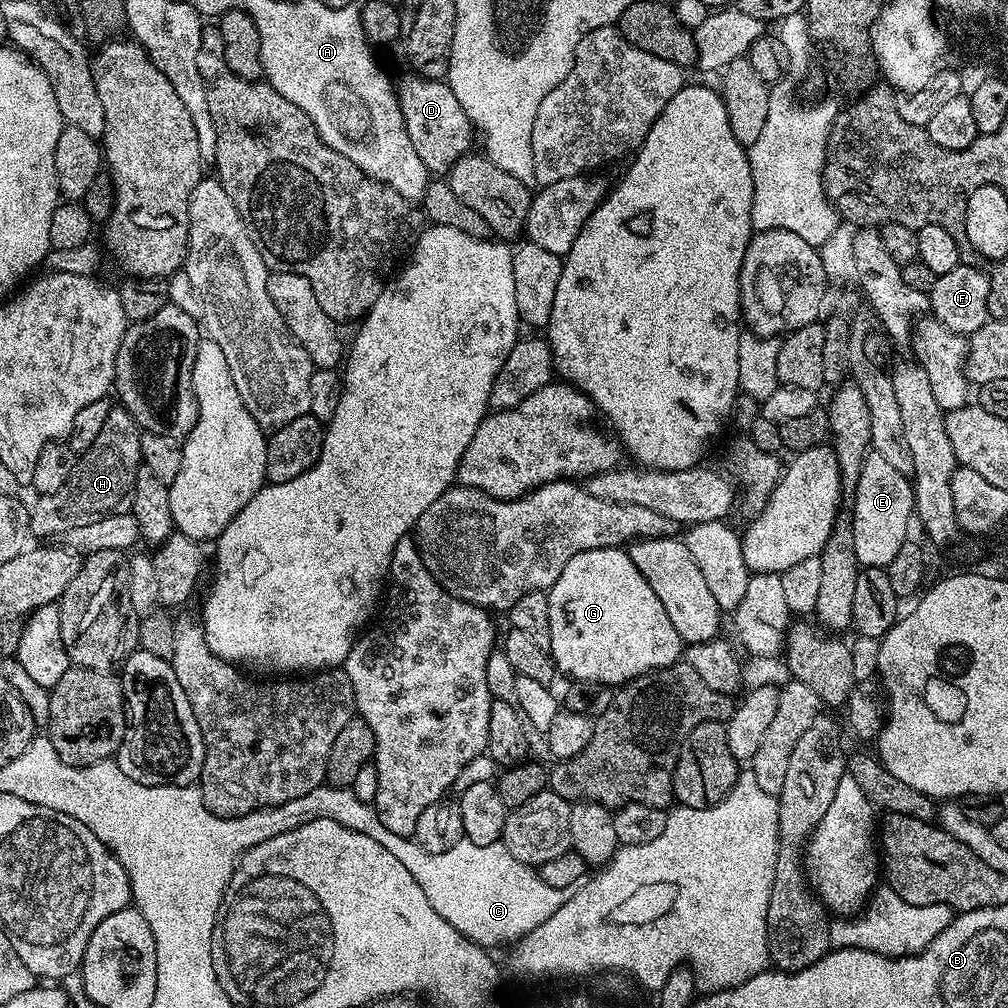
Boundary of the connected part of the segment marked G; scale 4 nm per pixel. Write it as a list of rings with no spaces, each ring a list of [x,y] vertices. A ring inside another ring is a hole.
[[[623,547],[599,548],[598,550],[586,550],[582,554],[574,554],[570,562],[558,574],[558,582],[547,589],[548,601],[550,602],[550,646],[548,651],[552,657],[552,662],[556,666],[557,673],[568,675],[572,680],[593,680],[599,684],[609,686],[623,686],[636,679],[637,676],[644,676],[647,672],[657,672],[659,668],[668,668],[677,663],[682,656],[682,641],[678,630],[674,630],[674,625],[670,623],[670,618],[666,610],[662,610],[662,602],[658,602],[658,594],[650,590],[650,582],[642,578],[638,566],[628,557],[627,551]]]

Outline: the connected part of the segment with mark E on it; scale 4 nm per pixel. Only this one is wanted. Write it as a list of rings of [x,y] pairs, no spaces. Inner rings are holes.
[[[869,451],[864,460],[860,484],[856,489],[854,497],[854,514],[852,521],[852,533],[854,534],[854,546],[856,560],[861,567],[867,568],[886,568],[898,554],[899,547],[903,546],[908,539],[910,532],[908,528],[915,511],[915,487],[911,479],[902,471],[895,469],[893,465],[882,454]]]

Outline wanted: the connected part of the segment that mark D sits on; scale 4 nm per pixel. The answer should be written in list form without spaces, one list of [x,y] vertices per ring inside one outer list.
[[[408,74],[404,81],[399,81],[398,95],[410,142],[414,150],[418,150],[418,158],[422,158],[429,173],[447,173],[459,156],[467,156],[473,151],[474,125],[447,82]]]

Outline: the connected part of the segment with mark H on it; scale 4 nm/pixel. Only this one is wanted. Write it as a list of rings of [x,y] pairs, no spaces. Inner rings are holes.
[[[113,406],[110,418],[102,426],[94,446],[86,450],[76,462],[74,474],[54,494],[37,495],[36,505],[28,514],[28,530],[33,537],[48,536],[51,532],[67,534],[78,526],[110,518],[110,514],[131,512],[136,497],[136,479],[142,470],[140,459],[141,427],[122,406]]]

